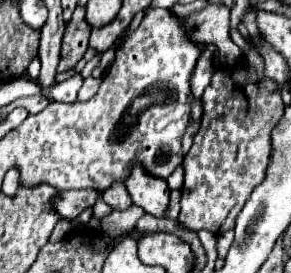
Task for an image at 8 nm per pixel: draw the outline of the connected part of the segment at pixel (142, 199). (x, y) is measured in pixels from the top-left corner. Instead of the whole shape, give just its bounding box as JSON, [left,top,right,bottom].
[127,166,169,218]

